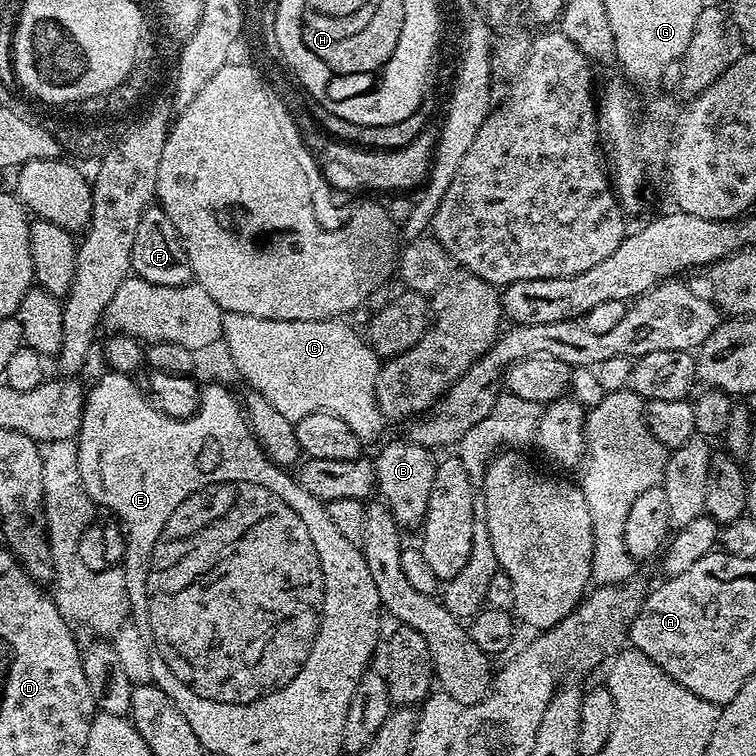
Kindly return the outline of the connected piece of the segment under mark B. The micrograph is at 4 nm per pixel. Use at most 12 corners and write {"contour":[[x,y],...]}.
{"contour":[[407,438],[374,456],[397,524],[419,525],[437,461]]}

